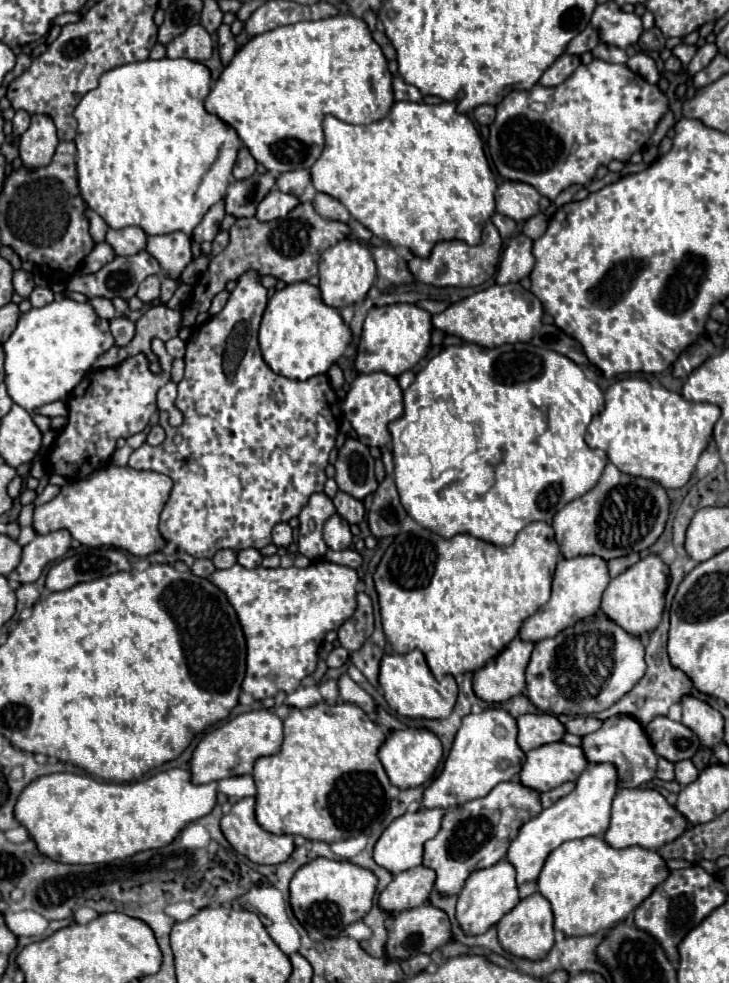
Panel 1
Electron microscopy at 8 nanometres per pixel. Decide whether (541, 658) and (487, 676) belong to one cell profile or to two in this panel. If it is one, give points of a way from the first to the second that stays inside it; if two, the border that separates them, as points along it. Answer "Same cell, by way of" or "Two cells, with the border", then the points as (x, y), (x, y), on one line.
Two cells, with the border (524, 693), (526, 692), (525, 672), (534, 648), (534, 643)

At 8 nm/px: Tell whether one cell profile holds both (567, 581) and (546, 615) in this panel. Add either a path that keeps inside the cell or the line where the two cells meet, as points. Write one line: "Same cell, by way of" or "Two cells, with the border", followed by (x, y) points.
Same cell, by way of (567, 599)

